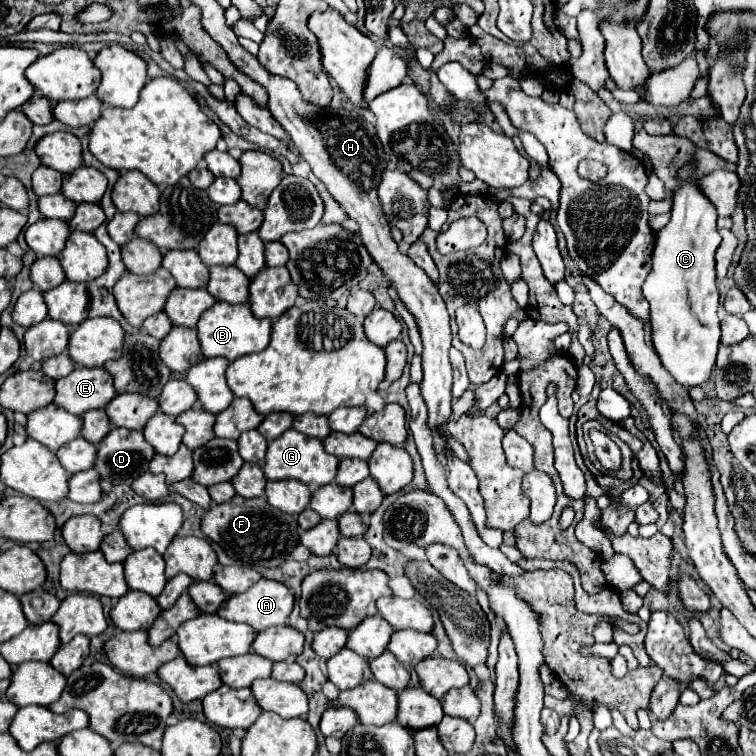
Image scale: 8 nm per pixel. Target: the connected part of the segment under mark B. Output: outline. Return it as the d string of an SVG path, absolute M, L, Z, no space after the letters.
M216 302L198 320L198 340L202 346L204 358L222 356L232 362L240 356L264 350L270 342L270 328L272 328L272 320L254 318L248 304L234 304L232 306L228 302Z

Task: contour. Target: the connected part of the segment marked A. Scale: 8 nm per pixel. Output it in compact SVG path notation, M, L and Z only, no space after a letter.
M262 578L246 592L230 596L228 602L224 600L218 610L218 616L232 622L244 622L256 632L260 632L270 626L286 624L292 606L294 596L284 584Z

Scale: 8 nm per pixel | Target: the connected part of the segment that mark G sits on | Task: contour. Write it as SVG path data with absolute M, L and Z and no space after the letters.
M286 430L280 438L276 438L268 444L264 476L266 476L266 480L294 478L294 480L304 482L308 488L320 488L324 484L334 482L336 472L338 472L338 462L340 460L336 456L330 456L328 452L324 452L320 440L304 436L296 430Z

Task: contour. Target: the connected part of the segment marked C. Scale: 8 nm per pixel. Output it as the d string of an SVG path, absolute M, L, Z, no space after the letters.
M692 164L680 170L680 180L684 184L674 190L672 220L656 232L652 272L642 288L644 298L650 304L654 348L664 368L686 388L702 386L716 366L720 344L720 298L716 288L714 254L722 240L716 228L716 210L708 198L702 196L698 184L690 176Z

